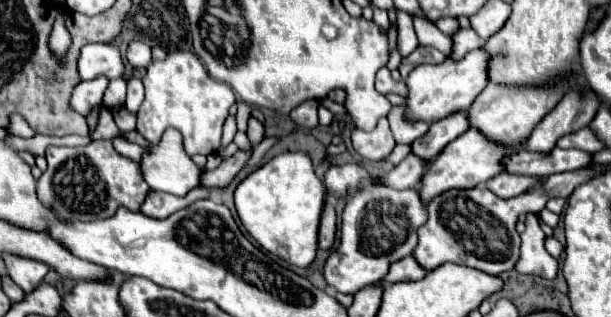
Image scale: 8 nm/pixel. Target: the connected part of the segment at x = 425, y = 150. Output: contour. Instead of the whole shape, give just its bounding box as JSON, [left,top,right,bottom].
[413,111,469,159]

